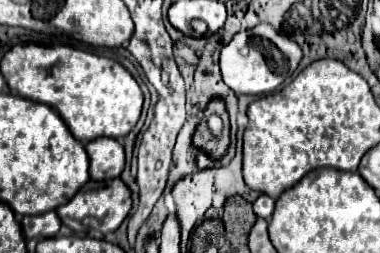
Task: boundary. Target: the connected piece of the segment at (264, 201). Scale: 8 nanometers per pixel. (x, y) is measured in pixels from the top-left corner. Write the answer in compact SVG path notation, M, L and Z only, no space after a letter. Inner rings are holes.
M260 195L256 201L253 203L253 211L262 217L262 219L270 219L272 217L272 211L275 208L275 200L270 199L268 195Z

